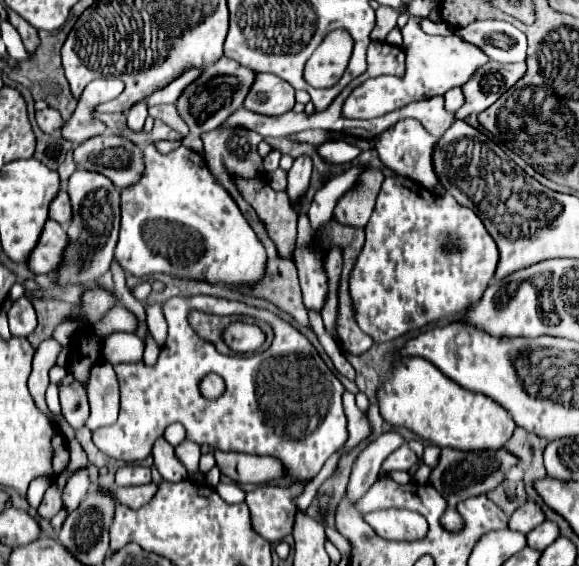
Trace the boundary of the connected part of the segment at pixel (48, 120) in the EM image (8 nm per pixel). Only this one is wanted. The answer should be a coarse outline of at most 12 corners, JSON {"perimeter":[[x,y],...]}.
{"perimeter":[[55,108],[37,110],[37,124],[45,134],[63,128]]}

